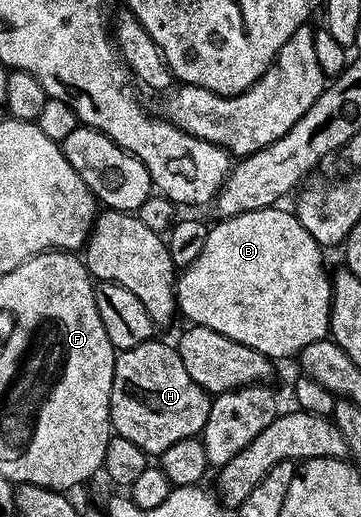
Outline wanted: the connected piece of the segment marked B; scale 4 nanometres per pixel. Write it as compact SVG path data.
M274 207L272 209L256 209L240 213L234 217L227 217L218 220L207 235L207 243L203 243L203 251L199 253L199 259L195 259L190 265L184 266L180 270L177 278L177 306L180 316L186 317L186 322L203 327L211 327L211 331L219 331L219 335L227 335L227 339L235 339L235 343L243 343L271 359L277 357L296 358L307 347L307 343L323 341L329 337L329 316L331 315L331 303L333 302L333 283L331 280L330 270L325 270L325 257L322 246L309 232L307 227L298 219L296 212L289 213L285 207Z

